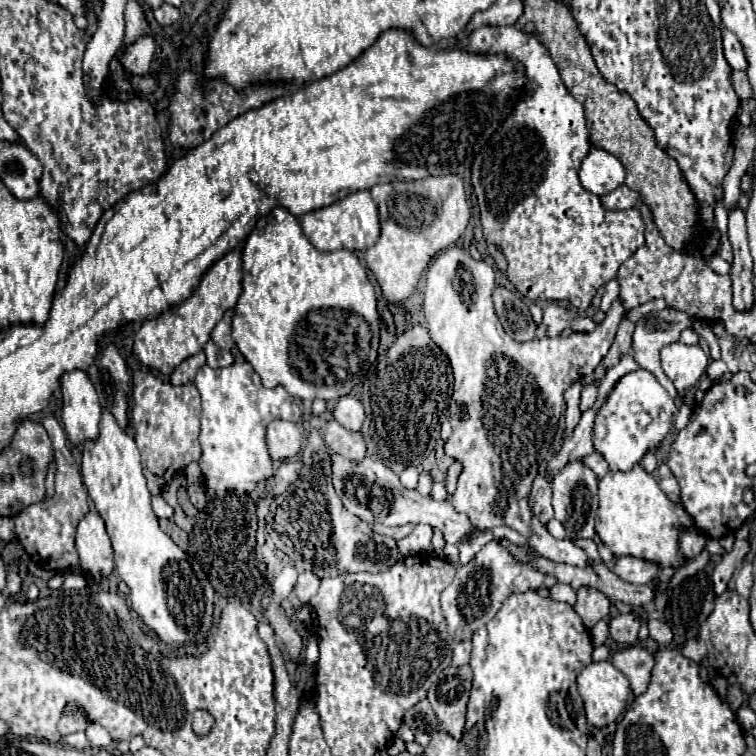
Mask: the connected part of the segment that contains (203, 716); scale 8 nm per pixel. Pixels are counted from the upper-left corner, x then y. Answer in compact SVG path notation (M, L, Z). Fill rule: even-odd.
M195 710L195 714L193 714L193 732L197 736L207 736L209 730L213 728L213 724L215 724L215 720L207 710Z

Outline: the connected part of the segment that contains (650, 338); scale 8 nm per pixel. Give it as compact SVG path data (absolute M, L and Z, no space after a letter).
M665 308L637 320L633 332L633 356L639 360L641 366L655 374L655 378L673 398L677 398L677 390L659 366L659 352L663 346L677 342L681 330L691 328L691 324L693 318L687 312Z

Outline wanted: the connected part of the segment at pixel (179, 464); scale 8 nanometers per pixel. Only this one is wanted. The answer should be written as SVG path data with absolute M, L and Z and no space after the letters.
M135 368L133 370L133 390L129 416L135 434L135 442L141 450L143 474L149 484L149 492L153 496L161 494L161 488L177 474L177 470L185 470L189 462L201 458L200 433L201 398L195 384L187 382L181 386L173 386L157 376L153 370Z

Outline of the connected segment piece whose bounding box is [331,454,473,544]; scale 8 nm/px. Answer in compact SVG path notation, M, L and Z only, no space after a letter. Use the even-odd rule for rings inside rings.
M331 454L333 462L333 486L339 498L343 500L345 508L359 516L361 520L375 524L381 522L385 526L403 526L403 524L429 524L433 528L439 528L445 536L445 542L457 544L463 542L465 536L473 530L471 522L467 516L459 516L455 508L445 500L437 502L431 496L421 496L417 490L407 490L401 482L399 476L387 468L385 464L379 464L365 456L357 466L351 464L349 460L343 460L343 456Z

